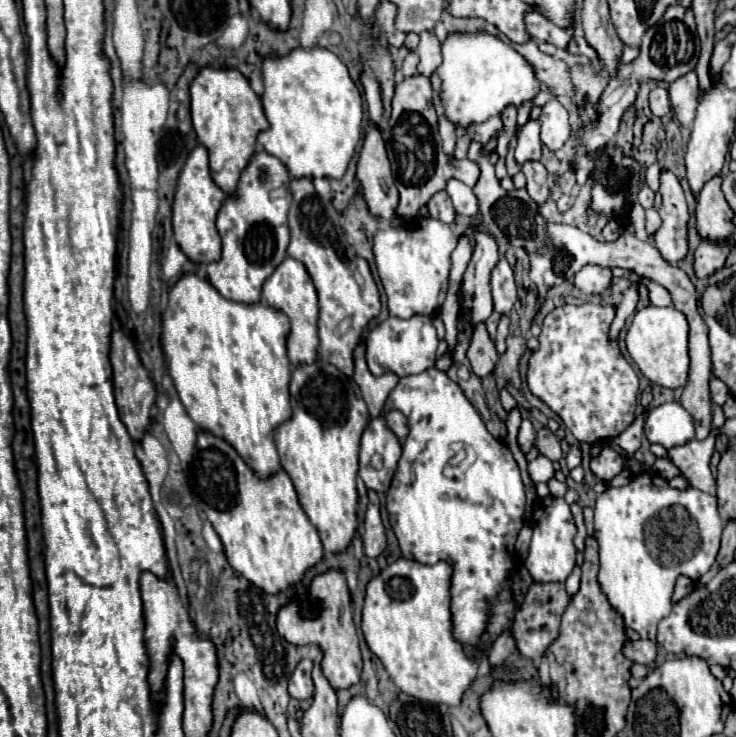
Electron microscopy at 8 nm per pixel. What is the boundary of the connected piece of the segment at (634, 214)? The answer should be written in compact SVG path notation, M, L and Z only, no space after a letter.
M639 203L631 205L629 217L631 217L631 223L635 227L635 237L641 241L651 241L651 235L645 231L645 209Z

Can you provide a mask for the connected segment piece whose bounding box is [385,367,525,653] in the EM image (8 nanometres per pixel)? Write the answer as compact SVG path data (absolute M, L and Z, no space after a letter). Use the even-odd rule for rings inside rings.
M429 367L425 369L425 373L401 377L385 403L385 411L391 409L399 409L409 419L409 435L403 443L403 455L395 471L393 483L387 491L389 523L397 535L403 557L415 559L425 565L433 565L443 559L455 569L451 585L451 609L455 625L453 633L455 639L459 639L471 653L475 653L477 645L473 643L487 627L491 599L501 591L503 581L513 569L515 539L519 529L523 527L525 487L521 483L519 467L509 447L485 429L479 413L465 397L463 389L455 381L451 381L445 371L439 371L437 367ZM455 441L473 445L473 449L477 451L477 461L473 463L473 469L467 469L465 479L447 479L443 475L443 467L455 461L455 453L449 447Z

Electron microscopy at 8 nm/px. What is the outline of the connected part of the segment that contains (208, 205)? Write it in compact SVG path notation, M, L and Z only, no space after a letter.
M197 145L187 157L187 163L179 173L179 183L173 201L175 241L181 247L181 251L189 257L189 261L199 265L209 265L211 261L221 259L221 237L215 229L215 219L225 197L227 195L211 179L207 149L203 145Z

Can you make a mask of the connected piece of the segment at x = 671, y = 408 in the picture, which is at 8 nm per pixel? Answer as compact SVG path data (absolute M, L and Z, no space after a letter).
M663 403L645 419L645 437L651 443L659 443L665 449L683 445L695 437L693 417L679 403Z

